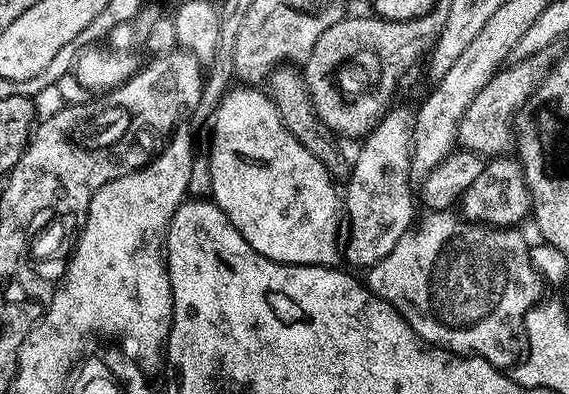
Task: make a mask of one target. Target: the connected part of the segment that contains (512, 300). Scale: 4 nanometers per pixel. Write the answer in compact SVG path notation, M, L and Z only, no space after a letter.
M445 210L424 214L424 219L422 216L412 226L411 230L406 231L401 237L401 241L397 241L397 245L393 245L393 249L388 255L369 268L366 272L365 285L377 297L381 297L389 305L396 307L401 313L401 317L405 317L405 321L419 334L419 338L424 343L432 347L443 347L447 351L454 351L457 355L476 355L477 358L489 361L493 366L500 369L514 368L515 364L520 362L525 351L523 322L527 314L544 298L543 287L545 288L545 280L533 265L531 247L529 242L527 243L526 237L519 232L519 229L515 227L490 227L488 223L474 223L460 217L458 214L455 214L456 216L451 214L455 213Z

